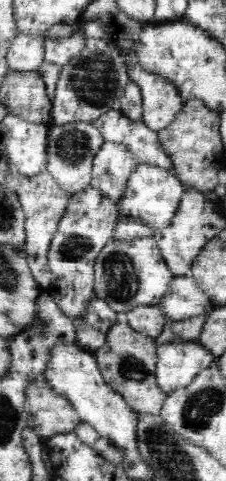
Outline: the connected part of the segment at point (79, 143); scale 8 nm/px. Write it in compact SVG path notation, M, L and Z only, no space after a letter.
M74 121L64 125L48 126L47 165L46 170L54 181L68 195L84 191L91 185L94 158L101 145L106 142L97 127L86 121Z

